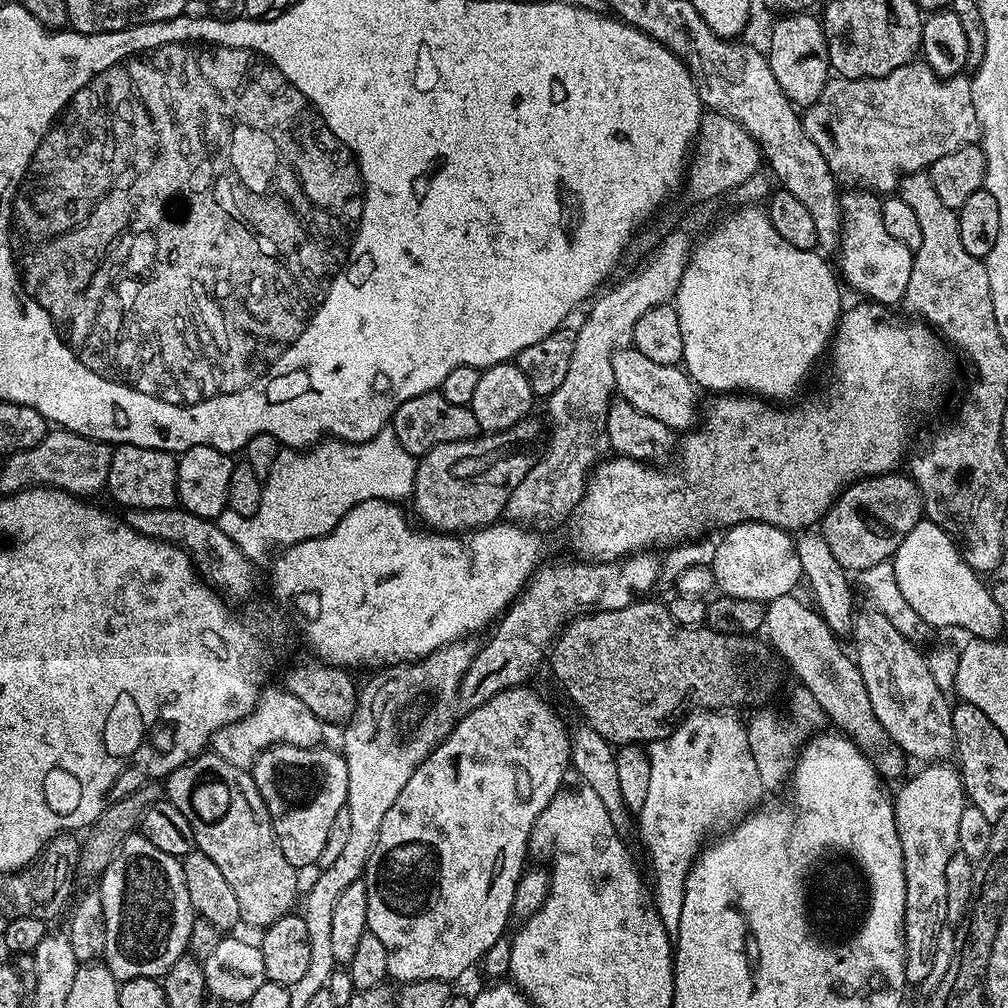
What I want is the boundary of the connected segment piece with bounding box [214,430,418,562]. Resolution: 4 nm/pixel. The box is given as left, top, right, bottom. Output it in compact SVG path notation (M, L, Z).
M391 430L382 431L361 444L347 444L345 440L325 438L307 450L281 447L274 464L263 478L262 506L258 506L256 513L253 516L243 516L226 510L216 517L214 522L220 527L222 534L226 534L226 538L230 538L230 542L234 542L234 546L238 546L238 550L242 550L242 554L246 554L249 560L267 561L277 550L283 550L288 545L303 540L324 536L330 530L334 530L334 526L342 522L347 512L362 502L371 500L400 502L403 501L403 496L404 499L411 497L417 463L417 457L411 456L406 451L402 442L398 442L398 438Z

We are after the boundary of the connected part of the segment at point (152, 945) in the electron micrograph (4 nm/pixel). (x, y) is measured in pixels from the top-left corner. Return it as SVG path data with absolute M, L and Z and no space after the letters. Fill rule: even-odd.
M133 834L122 842L118 855L98 877L98 884L102 914L106 918L103 963L107 964L117 982L143 976L163 977L170 966L174 966L174 962L185 955L194 919L190 894L186 894L186 878L182 874L181 861L170 854L162 854L162 850L158 850L158 846L154 846L154 842L150 842L142 834Z

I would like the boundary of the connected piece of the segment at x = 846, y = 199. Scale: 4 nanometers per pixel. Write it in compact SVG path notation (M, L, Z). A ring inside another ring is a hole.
M848 190L841 195L840 210L844 221L840 227L838 272L843 283L847 287L849 284L860 295L857 297L867 298L874 304L896 306L903 301L906 286L910 286L913 252L902 246L902 242L896 241L891 234L886 234L881 203L881 197L877 193L867 190Z

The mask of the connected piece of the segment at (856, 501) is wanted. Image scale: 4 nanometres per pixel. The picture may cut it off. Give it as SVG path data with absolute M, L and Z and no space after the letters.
M899 471L888 472L885 476L870 476L848 485L836 501L828 507L828 513L819 521L818 531L830 546L831 553L838 558L840 566L849 574L863 574L878 562L889 562L899 548L904 547L906 534L914 530L925 519L923 496L911 475L900 476Z

